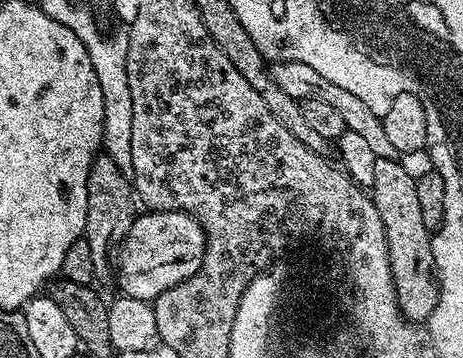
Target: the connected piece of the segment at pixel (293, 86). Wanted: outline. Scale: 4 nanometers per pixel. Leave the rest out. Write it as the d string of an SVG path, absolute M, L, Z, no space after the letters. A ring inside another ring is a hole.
M276 62L271 65L270 71L274 82L278 82L278 86L284 93L290 94L290 98L294 98L298 102L317 100L318 103L325 104L344 123L343 127L347 131L358 134L368 143L370 150L374 150L377 160L397 159L398 153L394 150L393 144L386 139L386 130L381 116L374 114L374 110L370 110L370 106L366 106L366 102L362 102L354 94L350 94L350 90L322 78L322 74L318 74L318 70L306 66L306 62Z

